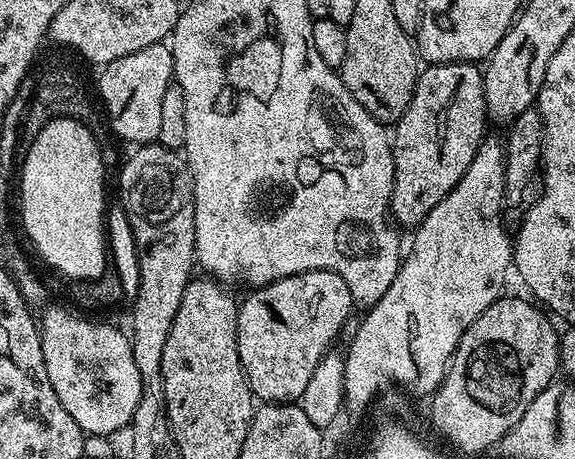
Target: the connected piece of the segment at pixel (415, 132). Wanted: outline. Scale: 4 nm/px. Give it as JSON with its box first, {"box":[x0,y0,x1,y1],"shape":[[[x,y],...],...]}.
{"box":[390,61,488,230],"shape":[[[453,61],[447,65],[430,63],[419,72],[408,111],[404,111],[392,129],[394,186],[390,196],[390,216],[403,230],[413,230],[426,218],[428,211],[444,199],[444,195],[454,190],[464,171],[468,171],[474,161],[478,144],[487,136],[488,118],[482,75],[483,70],[469,61]]]}

